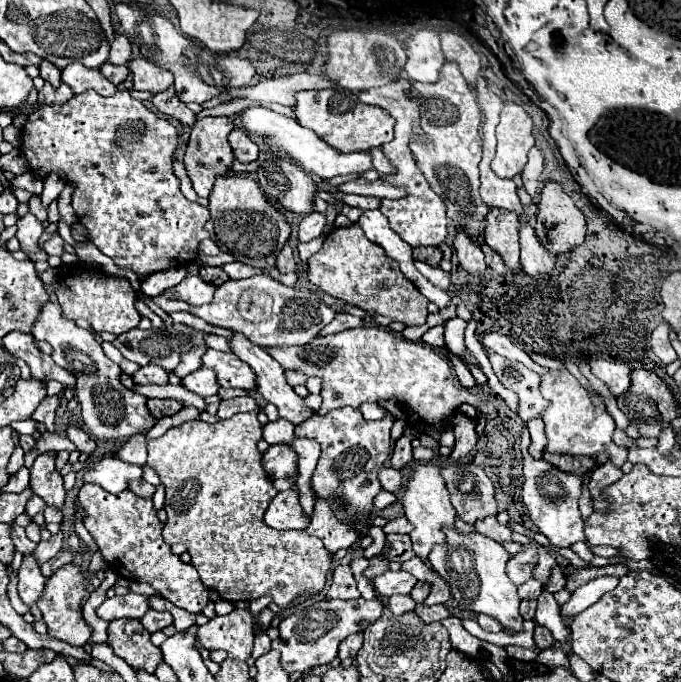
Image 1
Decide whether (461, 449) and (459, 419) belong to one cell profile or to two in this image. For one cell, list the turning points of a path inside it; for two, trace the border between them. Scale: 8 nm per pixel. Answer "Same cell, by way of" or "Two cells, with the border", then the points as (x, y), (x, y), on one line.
Same cell, by way of (464, 434)

